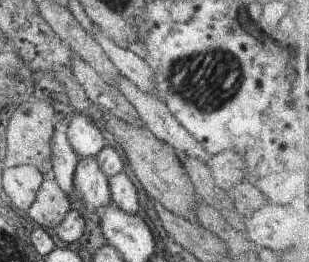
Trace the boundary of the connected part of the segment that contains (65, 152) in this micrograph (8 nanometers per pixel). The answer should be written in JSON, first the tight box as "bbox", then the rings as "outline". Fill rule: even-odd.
{"bbox":[50,130,80,194],"outline":[[[55,130],[50,145],[52,146],[50,163],[52,163],[54,179],[69,194],[74,191],[74,171],[76,171],[80,157],[72,149],[67,133]]]}

